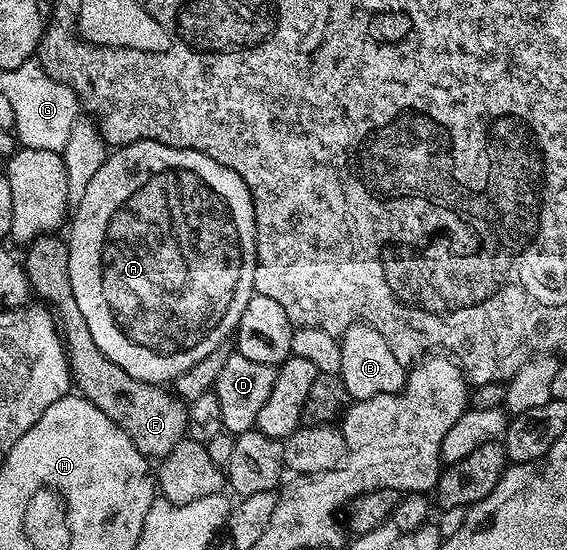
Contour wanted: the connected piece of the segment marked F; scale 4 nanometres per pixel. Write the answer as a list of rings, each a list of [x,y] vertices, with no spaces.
[[[44,233],[41,237],[34,237],[26,249],[27,254],[21,257],[23,270],[34,296],[51,310],[57,322],[67,350],[74,388],[86,401],[105,411],[105,415],[109,415],[109,419],[133,439],[137,451],[141,451],[144,457],[168,457],[173,447],[188,436],[188,406],[183,398],[175,396],[162,384],[133,379],[129,371],[117,367],[117,363],[97,347],[93,335],[89,335],[89,323],[85,323],[85,315],[81,315],[81,307],[77,307],[77,295],[73,295],[73,279],[69,279],[71,247],[64,238],[62,241],[55,233]]]

